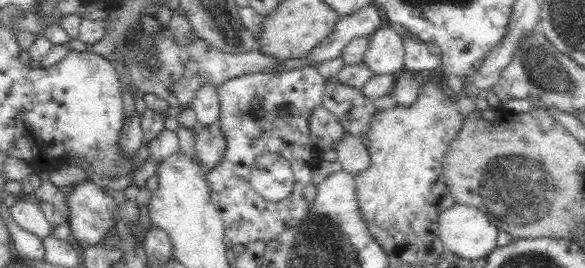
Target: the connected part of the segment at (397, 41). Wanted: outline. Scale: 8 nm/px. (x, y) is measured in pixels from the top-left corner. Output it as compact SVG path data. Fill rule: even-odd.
M386 24L371 35L363 63L371 67L375 74L398 74L404 70L405 55L405 39Z

